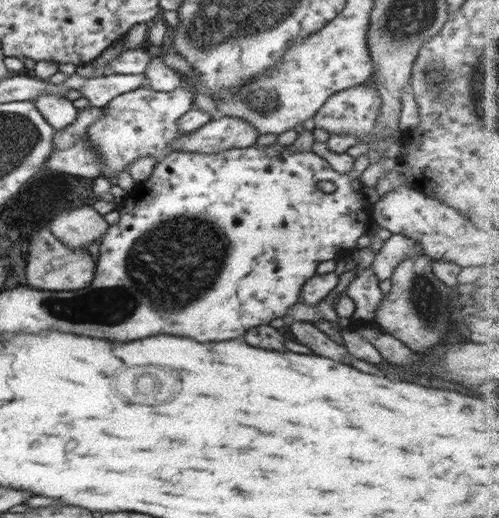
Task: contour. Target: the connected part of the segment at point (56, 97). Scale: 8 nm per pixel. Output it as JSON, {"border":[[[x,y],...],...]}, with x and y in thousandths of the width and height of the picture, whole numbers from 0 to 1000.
{"border":[[[80,181],[66,195],[80,222],[112,253],[144,241],[156,224],[156,210],[144,203],[144,195],[120,181]]]}

